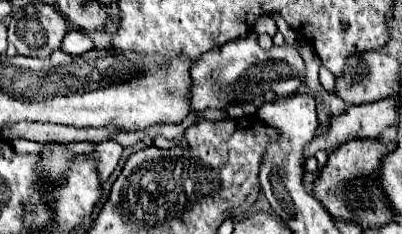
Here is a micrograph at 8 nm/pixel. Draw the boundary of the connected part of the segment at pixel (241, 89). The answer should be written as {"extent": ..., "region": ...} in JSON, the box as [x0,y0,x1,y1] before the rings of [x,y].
{"extent":[189,32,305,116],"region":[[[251,32],[245,38],[227,42],[217,50],[209,50],[201,54],[189,68],[191,90],[189,104],[193,116],[201,116],[209,110],[225,110],[225,106],[253,102],[253,98],[263,96],[265,92],[275,92],[277,96],[295,94],[305,84],[305,64],[299,52],[285,44],[273,46],[271,50],[261,50],[257,44],[257,34]]]}

